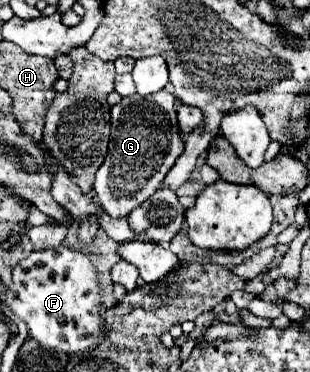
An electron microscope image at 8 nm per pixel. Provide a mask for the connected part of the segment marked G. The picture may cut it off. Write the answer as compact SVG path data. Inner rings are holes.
M166 89L154 93L154 95L130 95L122 97L120 103L112 107L112 133L110 133L110 147L104 163L100 165L94 181L94 191L98 197L100 207L110 217L128 217L132 209L136 209L142 201L146 201L152 193L156 193L162 187L162 179L178 159L178 155L184 151L184 139L180 135L178 123L176 123L176 97L168 93Z

